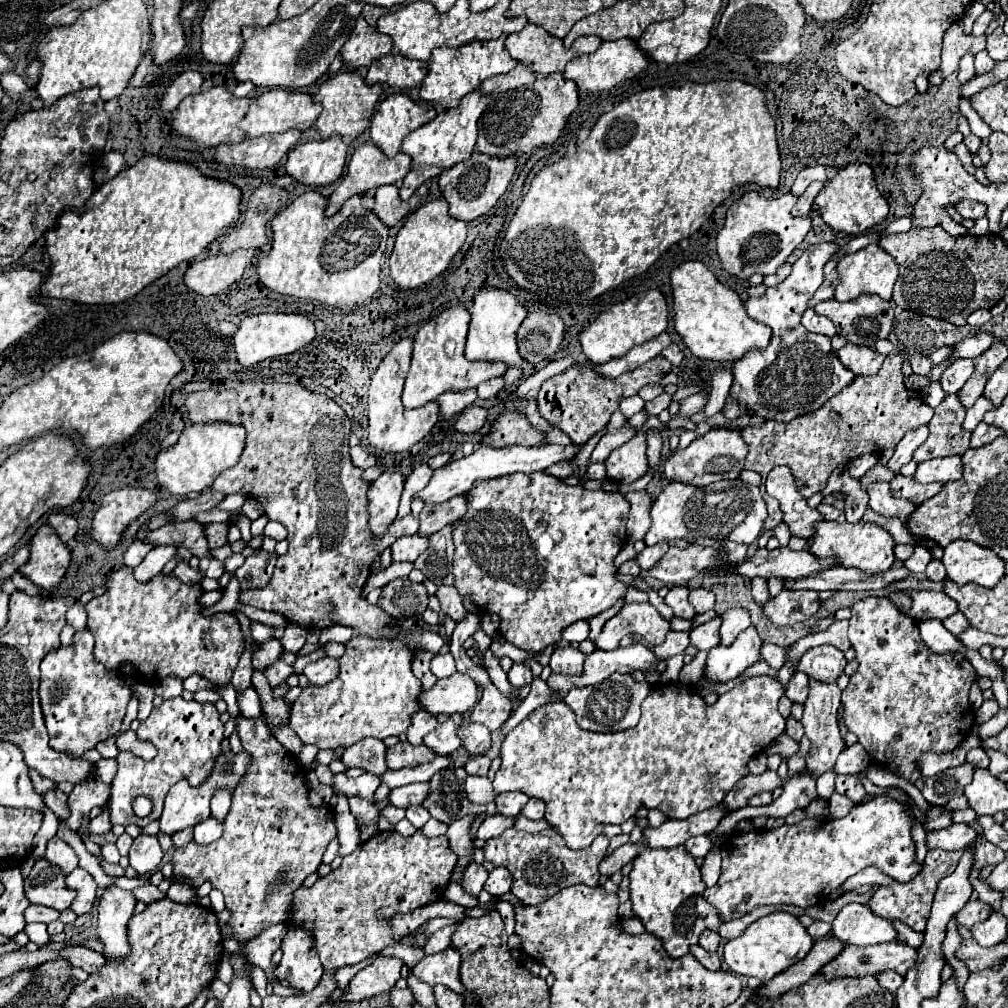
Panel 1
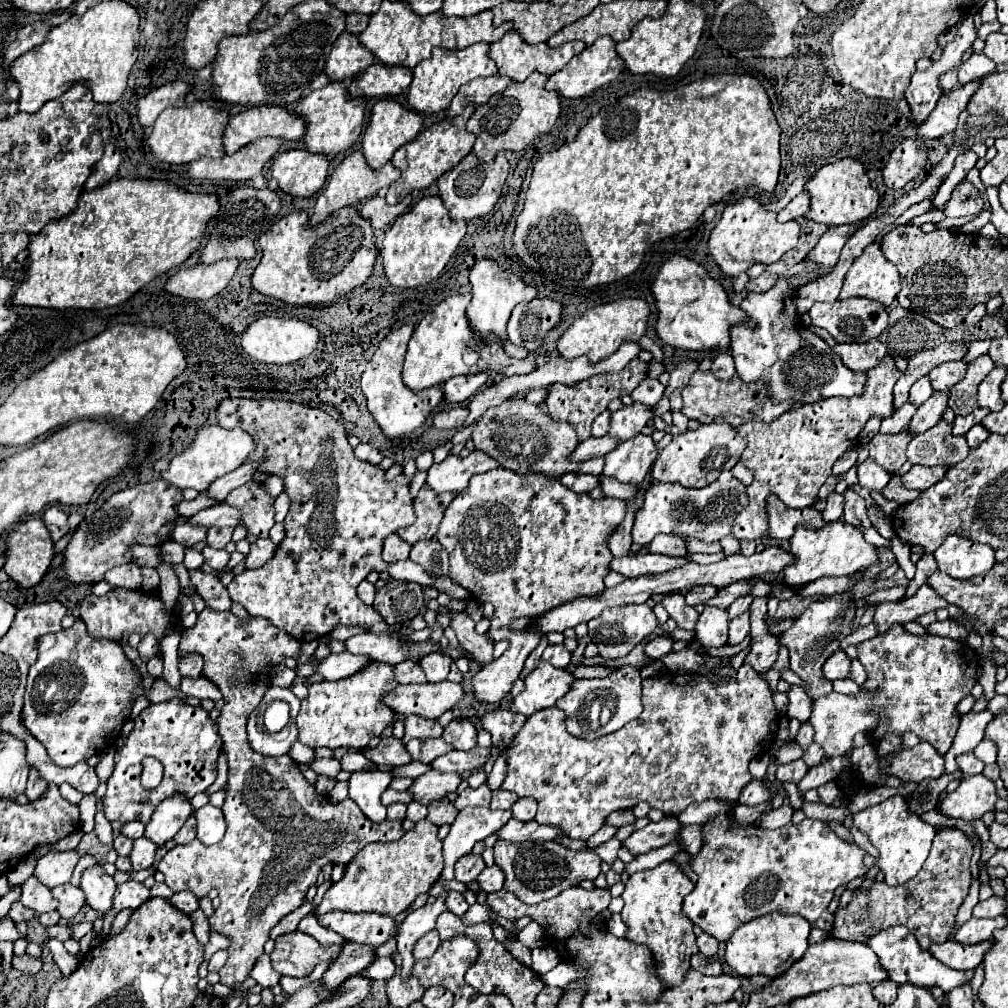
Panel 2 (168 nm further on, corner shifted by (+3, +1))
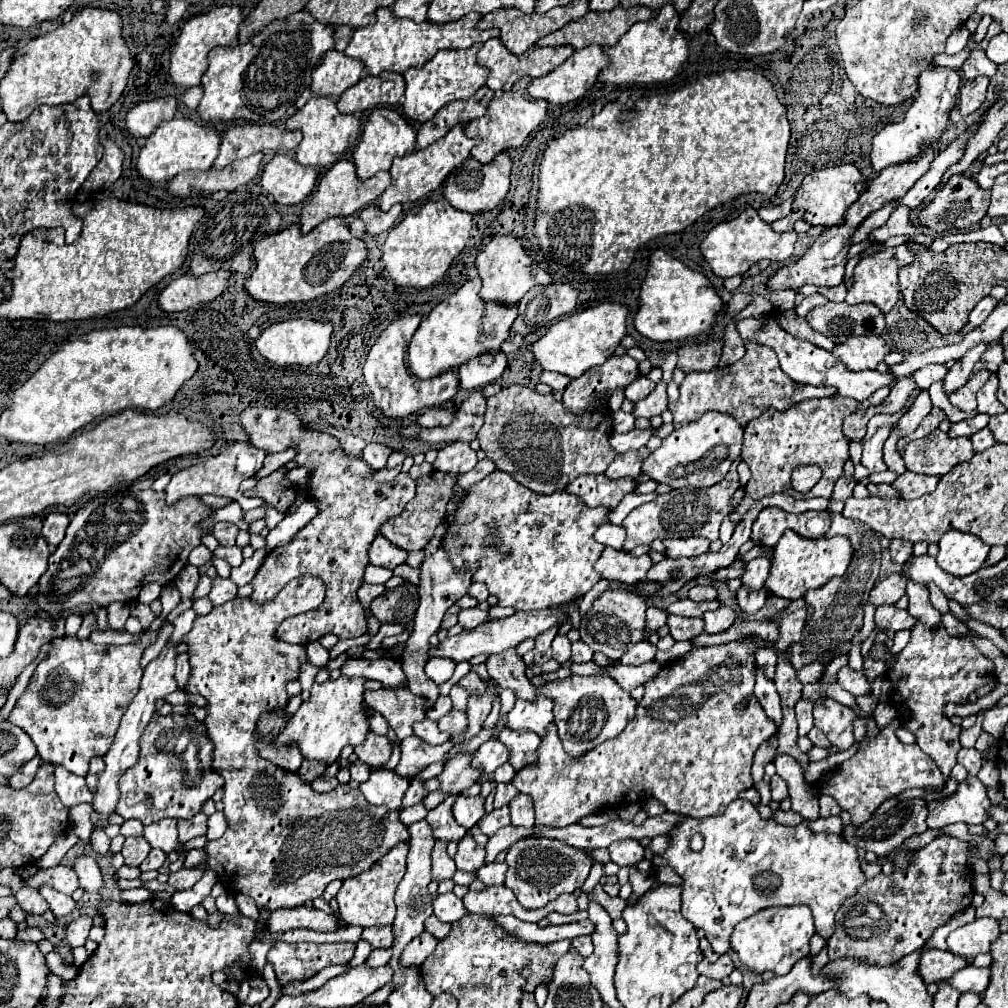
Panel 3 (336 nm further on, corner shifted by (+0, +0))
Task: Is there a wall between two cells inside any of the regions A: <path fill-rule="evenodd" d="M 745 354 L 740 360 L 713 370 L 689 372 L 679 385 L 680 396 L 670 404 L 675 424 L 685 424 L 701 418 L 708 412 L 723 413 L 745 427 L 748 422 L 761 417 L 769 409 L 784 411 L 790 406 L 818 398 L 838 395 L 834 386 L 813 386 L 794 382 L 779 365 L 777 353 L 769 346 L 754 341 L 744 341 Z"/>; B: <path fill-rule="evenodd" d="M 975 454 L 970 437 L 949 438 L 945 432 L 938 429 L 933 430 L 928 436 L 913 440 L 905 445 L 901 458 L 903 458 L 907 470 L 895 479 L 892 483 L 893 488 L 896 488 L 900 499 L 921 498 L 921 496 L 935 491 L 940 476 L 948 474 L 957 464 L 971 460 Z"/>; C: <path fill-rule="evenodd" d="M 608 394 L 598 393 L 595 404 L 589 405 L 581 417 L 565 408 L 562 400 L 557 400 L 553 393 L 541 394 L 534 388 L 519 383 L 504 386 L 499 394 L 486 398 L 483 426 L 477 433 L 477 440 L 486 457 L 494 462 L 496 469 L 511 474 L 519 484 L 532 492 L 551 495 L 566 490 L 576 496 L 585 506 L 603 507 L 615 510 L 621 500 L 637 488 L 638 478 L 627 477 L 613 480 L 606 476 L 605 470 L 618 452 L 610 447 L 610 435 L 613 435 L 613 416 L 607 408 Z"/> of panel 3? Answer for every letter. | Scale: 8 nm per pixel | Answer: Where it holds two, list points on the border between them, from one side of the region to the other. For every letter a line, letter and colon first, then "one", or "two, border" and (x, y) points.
A: one
B: two, border (907, 470), (937, 475), (939, 477)
C: two, border (603, 474), (579, 475), (565, 489)

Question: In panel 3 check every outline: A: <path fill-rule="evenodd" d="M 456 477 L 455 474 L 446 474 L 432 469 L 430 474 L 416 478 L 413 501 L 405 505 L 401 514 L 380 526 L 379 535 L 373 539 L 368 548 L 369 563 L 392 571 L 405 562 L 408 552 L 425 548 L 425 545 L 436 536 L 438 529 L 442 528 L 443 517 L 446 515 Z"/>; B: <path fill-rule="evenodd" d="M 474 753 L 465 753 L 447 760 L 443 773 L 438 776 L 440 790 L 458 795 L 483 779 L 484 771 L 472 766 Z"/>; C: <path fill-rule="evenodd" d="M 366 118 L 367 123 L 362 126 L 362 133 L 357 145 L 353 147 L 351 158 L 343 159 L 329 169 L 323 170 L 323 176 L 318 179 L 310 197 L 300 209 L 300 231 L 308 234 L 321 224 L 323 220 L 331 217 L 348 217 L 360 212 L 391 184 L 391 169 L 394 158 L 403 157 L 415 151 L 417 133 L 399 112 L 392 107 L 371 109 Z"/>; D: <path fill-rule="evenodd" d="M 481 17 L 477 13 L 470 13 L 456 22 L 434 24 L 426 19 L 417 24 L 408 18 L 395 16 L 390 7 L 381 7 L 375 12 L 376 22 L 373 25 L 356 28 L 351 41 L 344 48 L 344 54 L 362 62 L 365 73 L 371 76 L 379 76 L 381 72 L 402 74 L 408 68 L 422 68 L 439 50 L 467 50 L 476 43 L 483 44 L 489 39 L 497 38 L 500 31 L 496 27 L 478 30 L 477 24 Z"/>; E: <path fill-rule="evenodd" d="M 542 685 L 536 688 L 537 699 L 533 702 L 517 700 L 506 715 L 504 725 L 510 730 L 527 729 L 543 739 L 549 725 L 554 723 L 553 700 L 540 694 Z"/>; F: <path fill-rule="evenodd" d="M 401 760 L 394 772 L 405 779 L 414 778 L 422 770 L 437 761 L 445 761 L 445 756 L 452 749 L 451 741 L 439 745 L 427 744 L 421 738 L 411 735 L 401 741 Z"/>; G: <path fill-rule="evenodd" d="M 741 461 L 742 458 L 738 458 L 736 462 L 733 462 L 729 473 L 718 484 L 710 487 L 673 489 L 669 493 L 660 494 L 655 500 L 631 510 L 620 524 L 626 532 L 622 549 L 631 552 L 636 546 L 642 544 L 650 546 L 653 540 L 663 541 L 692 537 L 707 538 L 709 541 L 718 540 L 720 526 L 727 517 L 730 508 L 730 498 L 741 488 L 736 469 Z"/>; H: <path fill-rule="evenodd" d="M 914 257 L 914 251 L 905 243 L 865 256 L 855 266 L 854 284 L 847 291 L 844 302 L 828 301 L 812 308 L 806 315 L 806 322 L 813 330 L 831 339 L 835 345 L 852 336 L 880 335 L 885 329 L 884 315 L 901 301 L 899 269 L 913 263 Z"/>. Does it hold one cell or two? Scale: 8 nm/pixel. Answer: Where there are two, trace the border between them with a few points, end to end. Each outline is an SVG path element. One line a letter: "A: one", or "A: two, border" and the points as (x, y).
A: two, border (379, 535), (384, 535), (407, 553)
B: one
C: two, border (351, 158), (355, 166), (355, 173), (361, 179), (366, 179), (381, 170), (387, 171)
D: one
E: one
F: one
G: one
H: two, border (844, 302), (850, 304), (869, 302), (884, 314)

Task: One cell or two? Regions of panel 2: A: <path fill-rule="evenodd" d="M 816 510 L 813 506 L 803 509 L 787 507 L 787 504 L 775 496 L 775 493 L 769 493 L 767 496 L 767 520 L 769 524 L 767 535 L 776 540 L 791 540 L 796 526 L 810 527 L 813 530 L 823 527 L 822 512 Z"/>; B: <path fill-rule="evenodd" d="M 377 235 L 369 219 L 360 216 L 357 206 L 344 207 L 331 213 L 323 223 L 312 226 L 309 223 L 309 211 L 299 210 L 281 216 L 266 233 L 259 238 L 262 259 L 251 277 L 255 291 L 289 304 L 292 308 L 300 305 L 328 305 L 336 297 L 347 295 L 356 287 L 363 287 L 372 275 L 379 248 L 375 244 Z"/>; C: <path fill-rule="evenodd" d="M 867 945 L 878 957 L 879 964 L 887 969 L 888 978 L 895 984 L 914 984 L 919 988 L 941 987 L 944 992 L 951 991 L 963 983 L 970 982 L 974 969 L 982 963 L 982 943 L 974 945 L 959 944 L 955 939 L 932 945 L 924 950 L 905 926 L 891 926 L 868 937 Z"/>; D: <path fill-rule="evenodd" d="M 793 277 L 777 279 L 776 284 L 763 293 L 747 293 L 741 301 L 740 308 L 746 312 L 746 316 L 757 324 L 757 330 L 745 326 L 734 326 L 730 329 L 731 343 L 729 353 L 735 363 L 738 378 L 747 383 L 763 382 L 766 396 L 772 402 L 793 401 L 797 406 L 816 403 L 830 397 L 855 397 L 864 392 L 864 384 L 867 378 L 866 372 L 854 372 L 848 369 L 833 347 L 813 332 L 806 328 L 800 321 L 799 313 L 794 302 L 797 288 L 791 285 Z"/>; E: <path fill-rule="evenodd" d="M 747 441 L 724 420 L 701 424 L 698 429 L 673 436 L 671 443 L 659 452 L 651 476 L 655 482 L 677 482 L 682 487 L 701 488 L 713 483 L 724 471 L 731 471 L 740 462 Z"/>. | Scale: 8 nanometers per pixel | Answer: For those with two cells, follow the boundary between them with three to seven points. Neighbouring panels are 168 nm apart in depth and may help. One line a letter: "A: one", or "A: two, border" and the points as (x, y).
A: one
B: one
C: two, border (929, 950), (943, 964), (957, 970), (973, 970)
D: one
E: one

